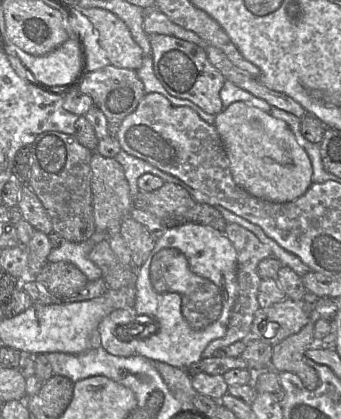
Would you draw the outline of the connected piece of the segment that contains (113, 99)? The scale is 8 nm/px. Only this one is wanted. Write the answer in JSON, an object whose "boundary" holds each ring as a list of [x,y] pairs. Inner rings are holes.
{"boundary":[[[105,66],[89,71],[79,87],[101,109],[108,121],[122,122],[146,94],[137,70]]]}

